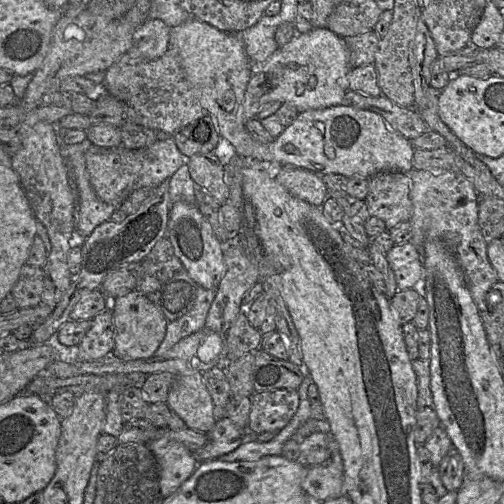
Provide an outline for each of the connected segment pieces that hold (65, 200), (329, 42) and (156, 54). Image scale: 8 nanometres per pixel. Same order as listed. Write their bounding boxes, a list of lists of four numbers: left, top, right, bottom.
[[10,121,82,309],[242,27,351,124],[127,19,171,59]]

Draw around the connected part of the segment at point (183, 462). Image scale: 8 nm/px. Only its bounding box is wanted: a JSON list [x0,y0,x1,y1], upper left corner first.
[147,438,198,498]

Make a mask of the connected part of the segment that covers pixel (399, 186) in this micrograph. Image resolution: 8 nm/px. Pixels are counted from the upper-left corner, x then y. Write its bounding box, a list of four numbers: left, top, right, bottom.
[365,171,412,230]

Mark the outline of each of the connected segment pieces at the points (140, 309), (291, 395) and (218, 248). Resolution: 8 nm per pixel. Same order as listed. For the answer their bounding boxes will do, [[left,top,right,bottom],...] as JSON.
[[113,290,168,360],[248,390,298,434],[167,201,225,289]]

